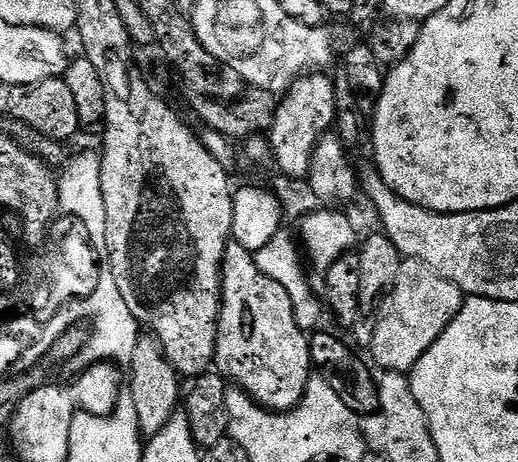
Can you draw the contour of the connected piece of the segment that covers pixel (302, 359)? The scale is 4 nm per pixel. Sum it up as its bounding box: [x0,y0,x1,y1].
[213,241,312,411]

